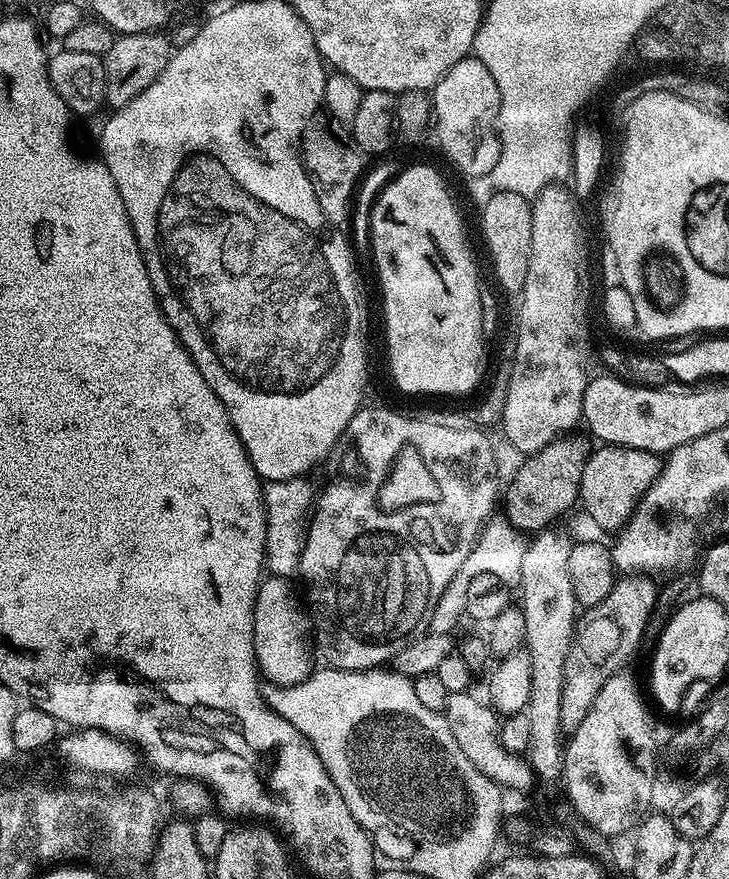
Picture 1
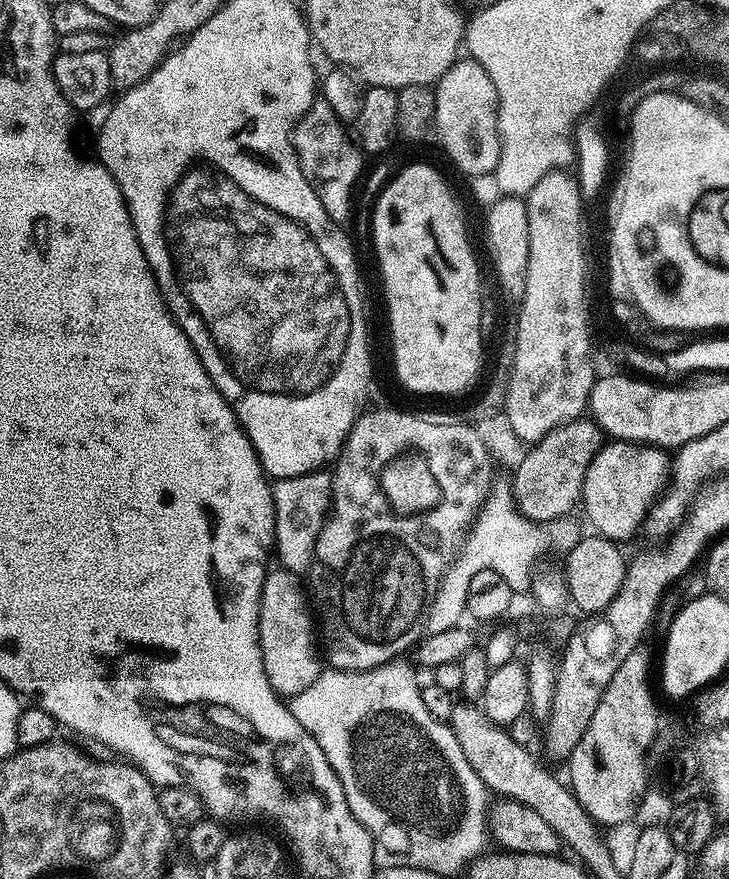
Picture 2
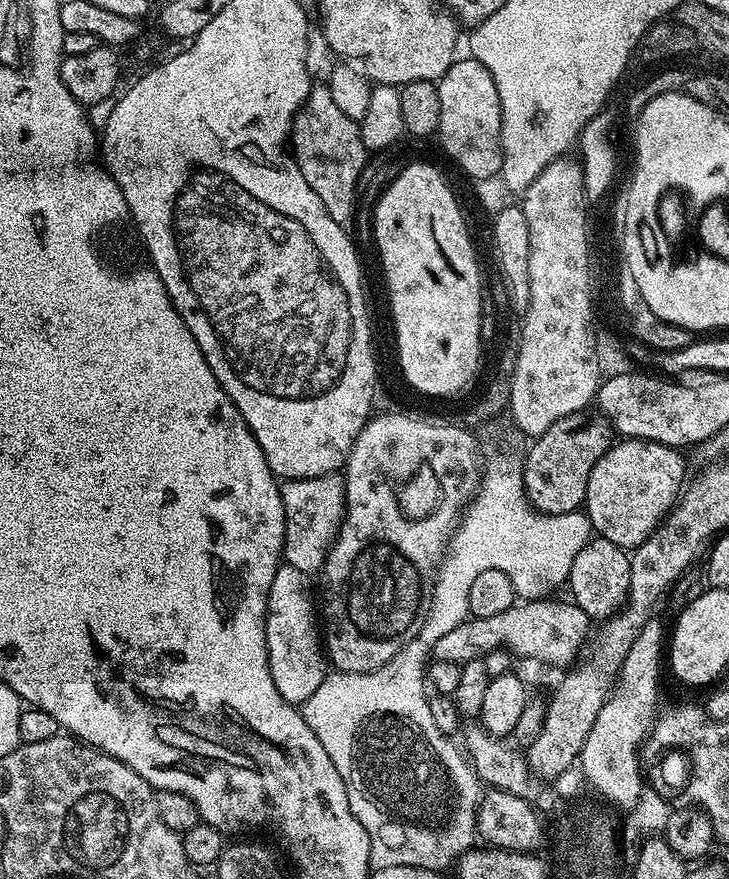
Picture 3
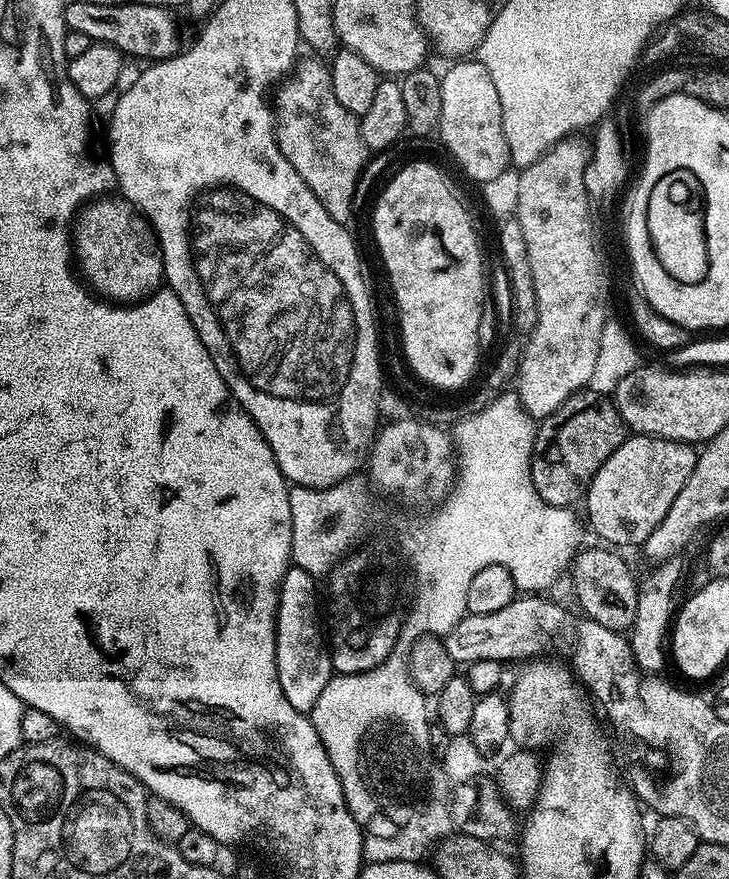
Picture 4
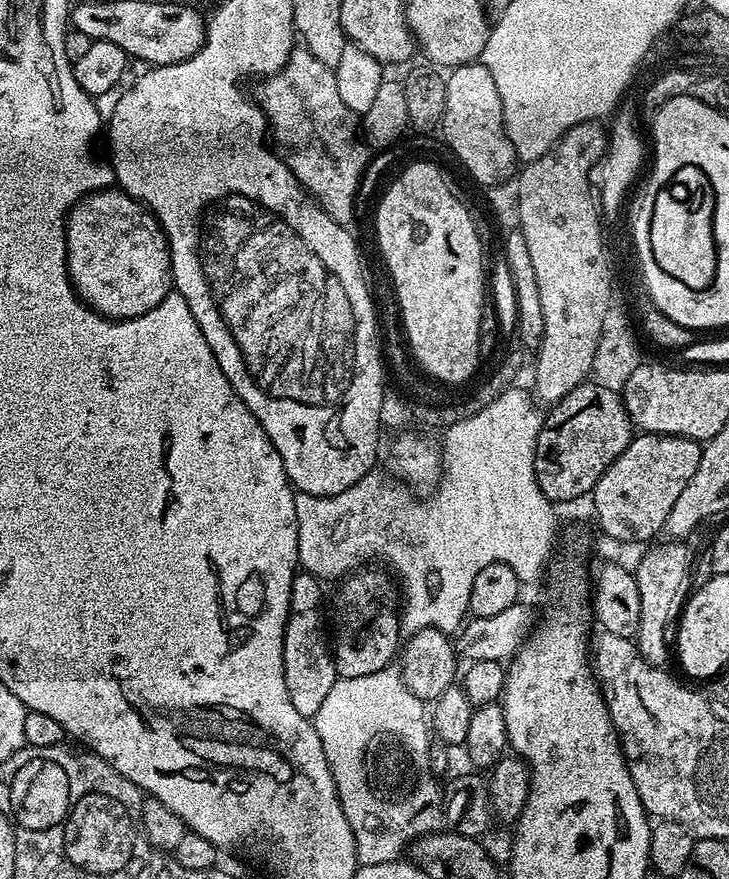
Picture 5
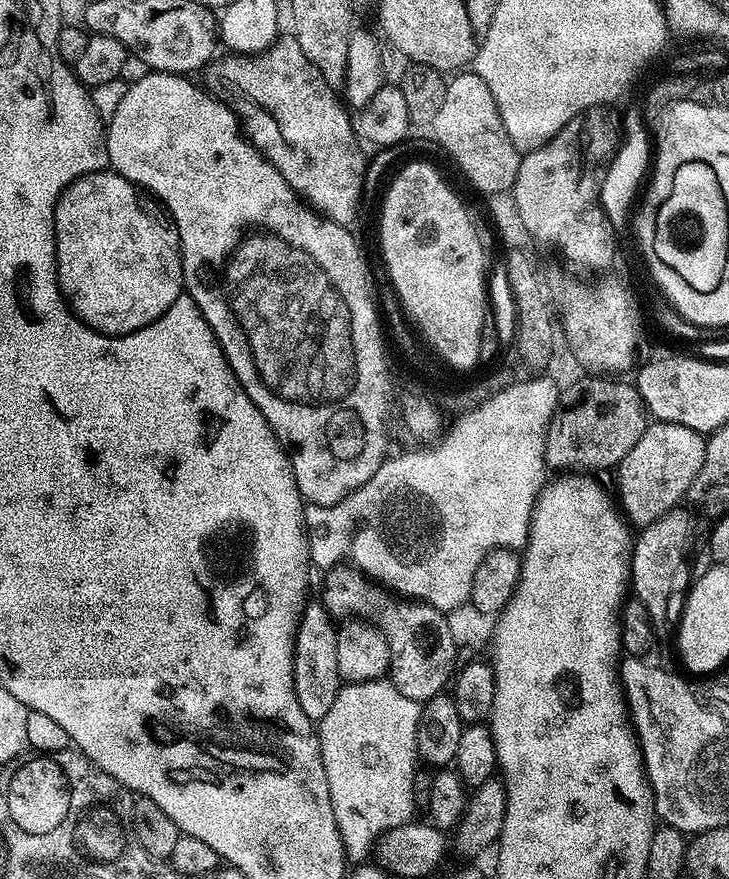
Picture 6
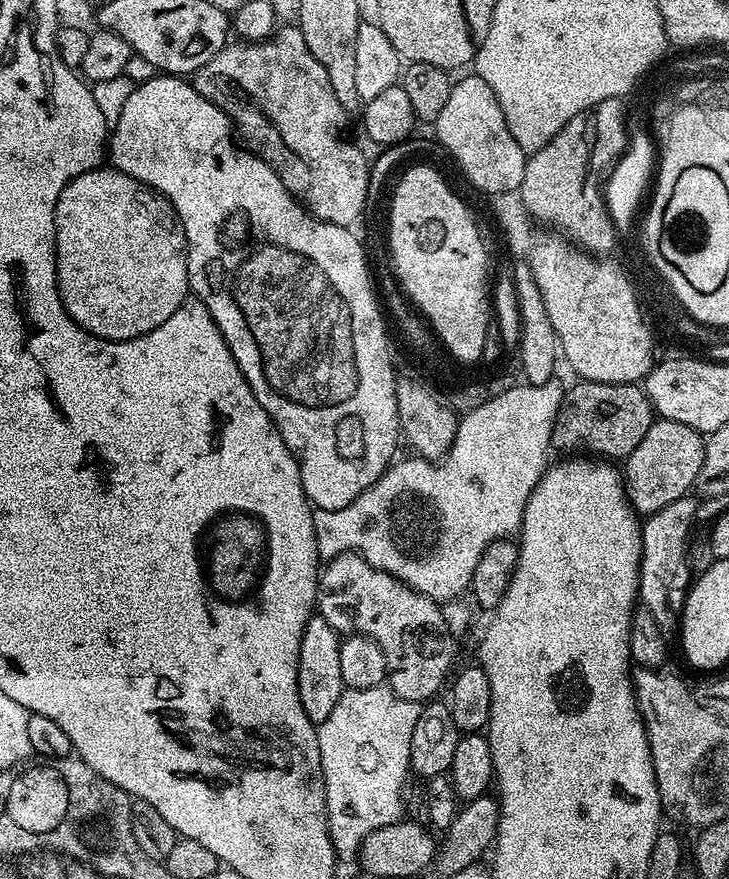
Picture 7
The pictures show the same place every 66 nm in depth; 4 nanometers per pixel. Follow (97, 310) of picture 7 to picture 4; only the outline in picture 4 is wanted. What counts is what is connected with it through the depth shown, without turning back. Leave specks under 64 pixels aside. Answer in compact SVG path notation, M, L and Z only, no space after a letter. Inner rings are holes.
M123 198L91 205L74 230L74 254L81 271L103 297L114 302L139 302L152 295L164 280L164 263L156 233L147 218Z

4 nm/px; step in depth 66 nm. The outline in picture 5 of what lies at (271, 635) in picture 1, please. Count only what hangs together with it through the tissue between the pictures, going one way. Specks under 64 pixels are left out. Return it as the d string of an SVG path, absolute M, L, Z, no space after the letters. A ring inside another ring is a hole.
M297 571L292 583L290 594L290 610L284 631L284 645L282 646L282 662L286 674L286 690L290 690L290 702L298 714L314 718L330 694L330 686L338 678L336 675L336 661L330 640L324 637L324 616L320 613L320 599L324 592L321 581L309 572Z

